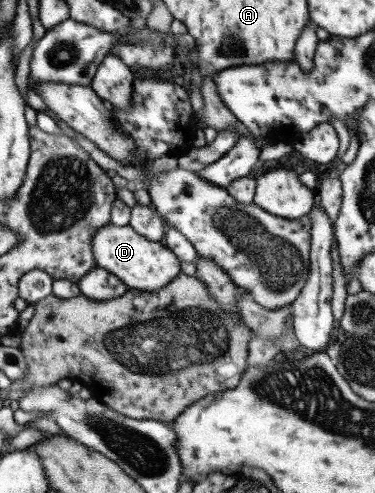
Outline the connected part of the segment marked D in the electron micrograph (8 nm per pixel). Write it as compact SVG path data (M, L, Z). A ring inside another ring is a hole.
M109 223L101 227L92 240L92 251L98 267L106 268L122 283L137 291L159 291L181 272L181 261L173 251L170 251L162 242L149 240L136 233L130 224L118 227Z

